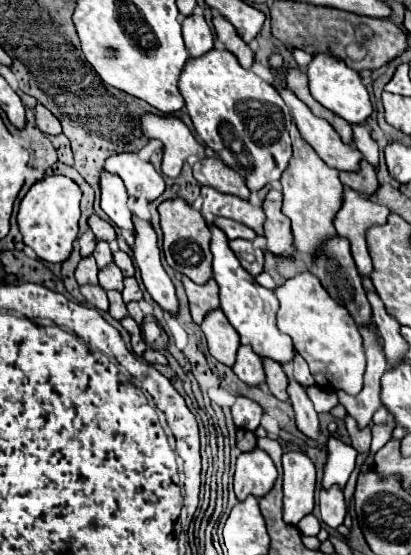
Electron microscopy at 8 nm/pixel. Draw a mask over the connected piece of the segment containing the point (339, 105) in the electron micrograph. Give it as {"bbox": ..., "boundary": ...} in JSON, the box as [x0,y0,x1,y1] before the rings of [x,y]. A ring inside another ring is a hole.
{"bbox":[305,53,373,123],"boundary":[[[317,53],[313,57],[313,61],[309,63],[309,67],[305,69],[307,77],[309,77],[309,89],[311,95],[327,109],[331,109],[333,113],[337,113],[339,117],[343,117],[349,123],[363,123],[373,107],[369,101],[369,93],[365,89],[365,85],[361,83],[361,77],[357,71],[349,69],[345,65],[345,61],[333,57],[333,53]]]}

